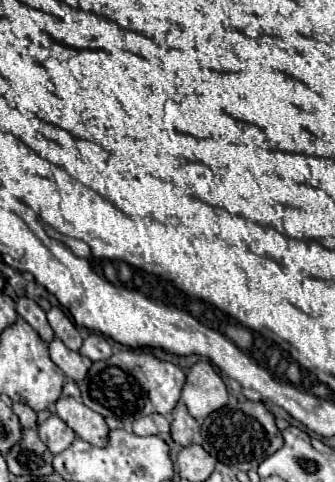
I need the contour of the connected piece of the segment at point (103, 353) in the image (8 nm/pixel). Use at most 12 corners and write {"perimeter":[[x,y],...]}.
{"perimeter":[[90,333],[80,355],[100,361],[112,355],[106,337]]}

